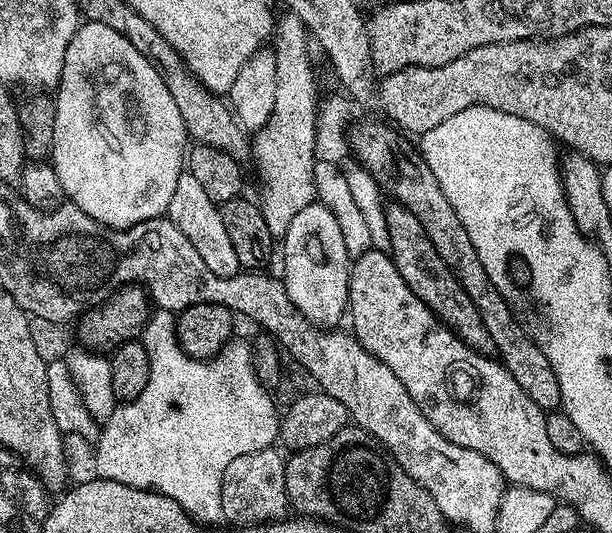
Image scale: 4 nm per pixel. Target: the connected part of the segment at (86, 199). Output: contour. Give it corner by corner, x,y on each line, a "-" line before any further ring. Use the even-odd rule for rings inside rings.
85,22
77,29
67,46
67,54
63,58
63,74
55,89
55,130
53,131
53,151
51,163
55,174
59,174
59,186
63,186
65,200
79,206
83,214
91,214
95,222
108,228
130,228
144,220
155,220
164,217
169,210
171,194
175,194
175,182
179,182
181,173
187,164
187,133
183,126
183,117
179,115
179,106
175,106
175,98
167,86
163,86
163,78
159,78
159,70
123,38
111,30
111,26
103,26
99,22

